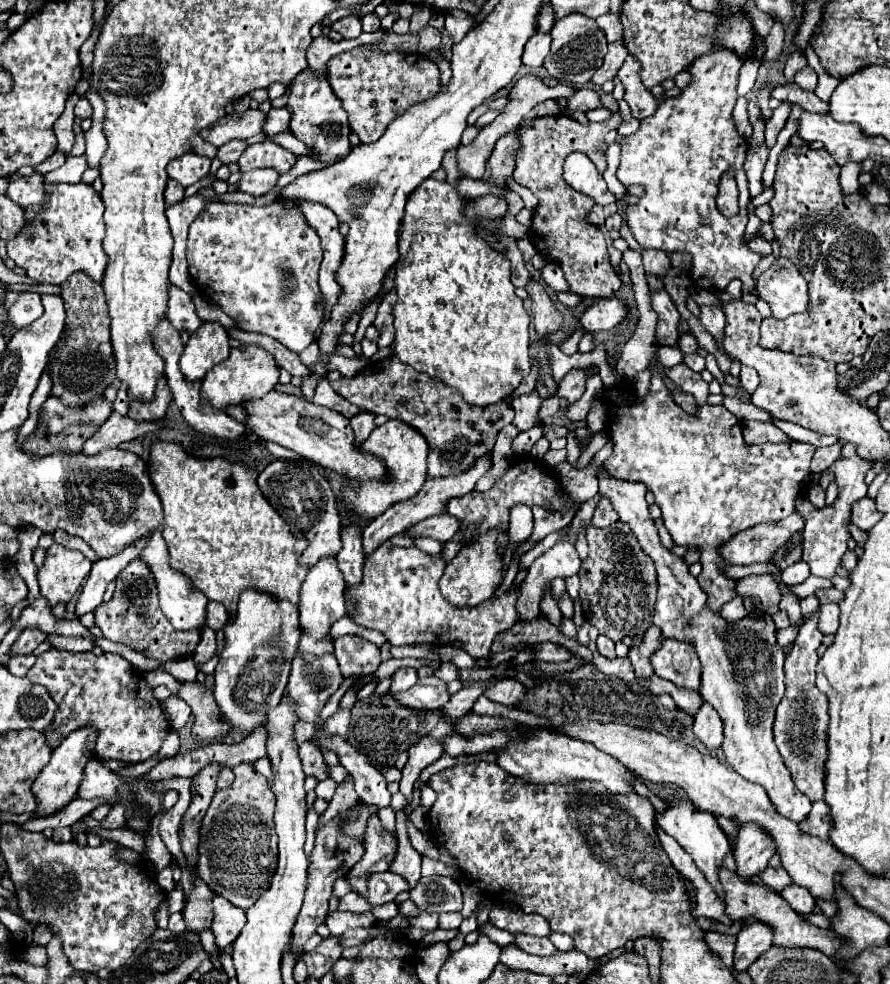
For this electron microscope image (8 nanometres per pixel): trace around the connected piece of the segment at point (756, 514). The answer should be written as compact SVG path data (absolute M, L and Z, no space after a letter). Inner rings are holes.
M658 358L650 360L648 370L652 372L652 380L650 380L650 392L644 398L638 398L634 394L632 384L628 380L622 380L616 386L606 388L606 398L614 404L616 414L608 426L608 438L614 450L604 460L602 468L612 478L646 484L646 488L654 494L658 508L662 510L662 520L672 540L678 546L698 548L702 552L700 554L702 574L698 576L698 584L708 594L708 608L714 612L720 612L720 608L736 596L734 592L736 582L730 580L720 570L720 566L726 564L726 560L718 554L718 548L746 528L752 528L762 522L778 522L794 512L794 500L798 492L802 490L800 482L804 480L804 476L808 476L808 466L816 448L812 444L802 444L802 442L744 446L742 422L734 414L730 414L724 406L710 406L706 402L708 386L698 372L692 372L686 364L664 368L658 362ZM664 376L698 400L698 406L700 406L698 416L686 414L672 400L668 388L662 382Z

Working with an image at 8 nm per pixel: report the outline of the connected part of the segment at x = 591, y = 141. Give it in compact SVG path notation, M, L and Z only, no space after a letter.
M614 112L608 120L592 122L590 126L582 126L580 122L568 116L534 118L520 126L522 148L516 154L516 168L512 176L520 186L532 190L532 194L540 200L534 212L532 226L528 228L530 230L528 238L548 260L556 262L564 270L564 276L570 284L570 292L580 296L592 296L592 298L614 296L622 286L622 282L618 274L612 270L606 250L606 240L600 228L584 220L592 210L594 202L564 182L562 164L570 152L584 152L596 164L598 172L604 172L606 158L598 150L598 146L604 142L606 132L616 130L620 122L622 122L620 112Z

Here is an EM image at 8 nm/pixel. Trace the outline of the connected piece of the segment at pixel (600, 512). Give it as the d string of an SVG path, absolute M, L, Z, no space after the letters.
M600 498L598 506L594 510L594 516L592 516L592 526L596 526L596 528L608 528L616 520L618 520L618 516L616 516L616 510L612 508L610 500L608 498Z

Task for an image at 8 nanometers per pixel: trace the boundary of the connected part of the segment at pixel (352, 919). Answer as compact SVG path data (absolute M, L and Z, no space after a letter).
M330 912L330 916L326 918L326 926L330 930L332 936L342 936L344 930L350 930L350 928L368 928L376 924L376 918L372 916L370 912L370 920L366 914L358 914L358 912Z

